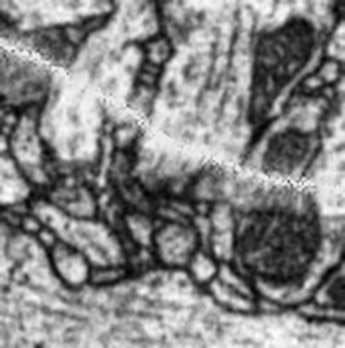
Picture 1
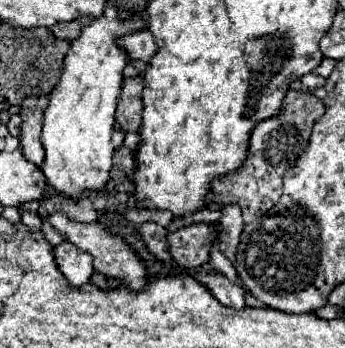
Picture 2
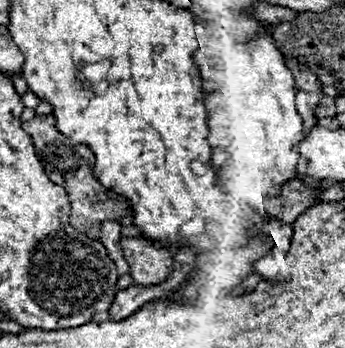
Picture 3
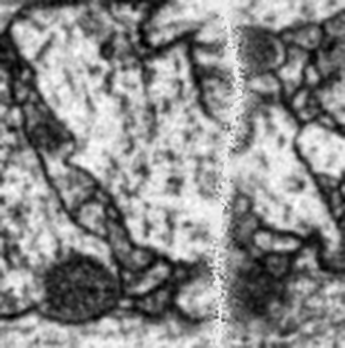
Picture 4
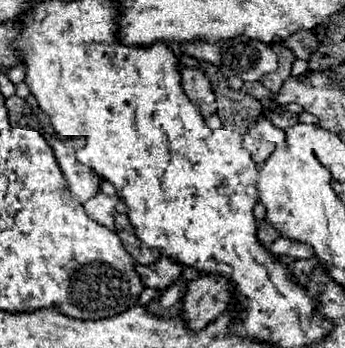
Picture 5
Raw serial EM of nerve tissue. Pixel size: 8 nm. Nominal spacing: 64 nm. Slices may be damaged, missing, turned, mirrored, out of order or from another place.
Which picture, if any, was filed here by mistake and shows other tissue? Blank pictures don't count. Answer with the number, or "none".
none

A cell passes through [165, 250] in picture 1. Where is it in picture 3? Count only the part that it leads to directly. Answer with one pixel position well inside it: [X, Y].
[150, 265]

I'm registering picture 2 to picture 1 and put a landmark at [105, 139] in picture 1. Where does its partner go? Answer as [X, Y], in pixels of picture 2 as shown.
[113, 143]

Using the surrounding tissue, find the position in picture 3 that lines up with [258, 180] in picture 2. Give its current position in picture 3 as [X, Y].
[88, 198]

